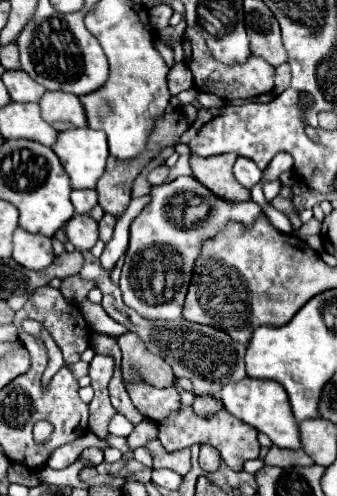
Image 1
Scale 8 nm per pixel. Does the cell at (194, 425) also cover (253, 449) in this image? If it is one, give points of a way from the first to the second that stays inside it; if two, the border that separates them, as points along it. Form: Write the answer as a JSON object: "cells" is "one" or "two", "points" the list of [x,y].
{"cells":"one","points":[[225,433]]}

